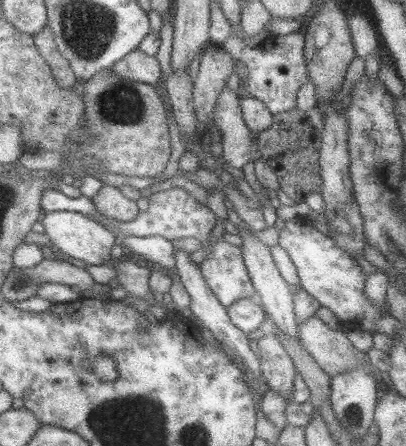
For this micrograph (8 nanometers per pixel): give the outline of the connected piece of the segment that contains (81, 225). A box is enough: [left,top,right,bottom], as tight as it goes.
[40,211,119,265]

